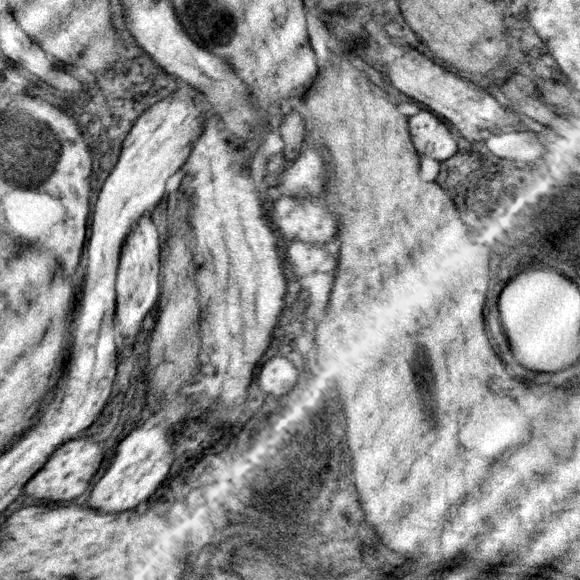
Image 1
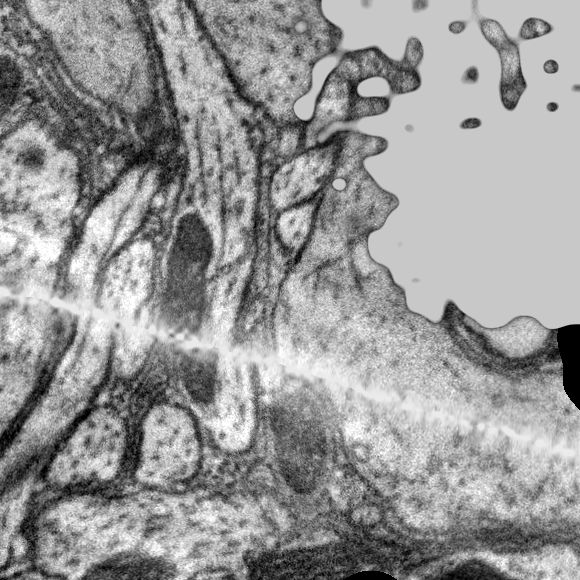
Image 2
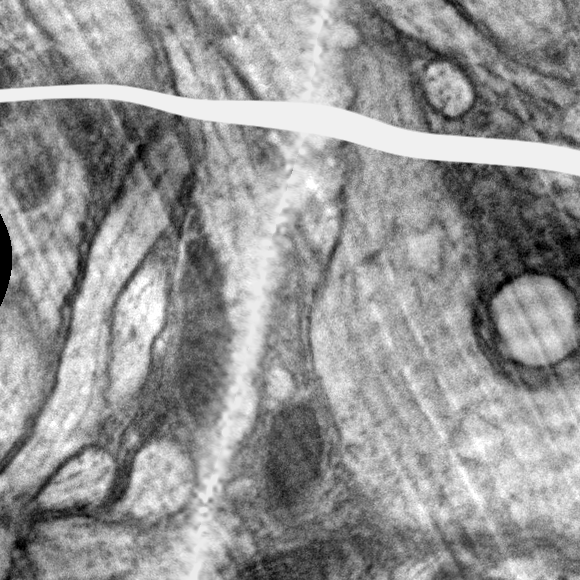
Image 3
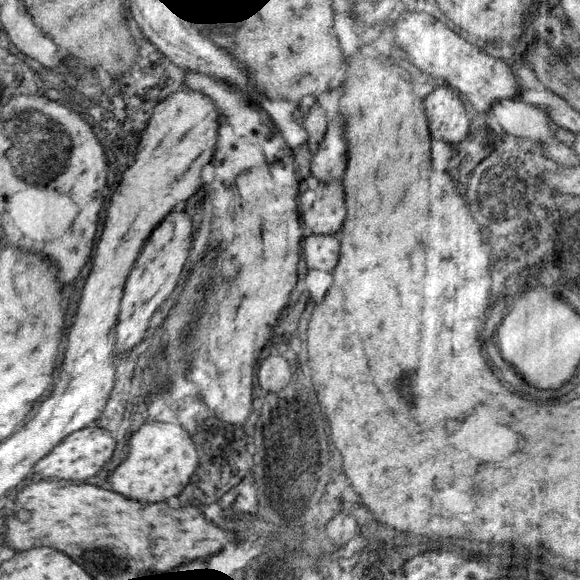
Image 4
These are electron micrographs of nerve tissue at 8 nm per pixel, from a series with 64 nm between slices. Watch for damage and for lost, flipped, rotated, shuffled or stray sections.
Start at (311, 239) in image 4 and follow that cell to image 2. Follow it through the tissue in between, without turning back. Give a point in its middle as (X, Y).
(293, 228)

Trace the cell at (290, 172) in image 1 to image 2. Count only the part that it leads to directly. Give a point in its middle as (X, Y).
(330, 115)

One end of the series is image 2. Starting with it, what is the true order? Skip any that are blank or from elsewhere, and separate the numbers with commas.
2, 3, 4, 1

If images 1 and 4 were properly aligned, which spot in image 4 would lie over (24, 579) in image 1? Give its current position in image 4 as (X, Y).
(36, 544)

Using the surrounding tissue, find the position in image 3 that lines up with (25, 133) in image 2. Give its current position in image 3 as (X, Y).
(24, 144)

